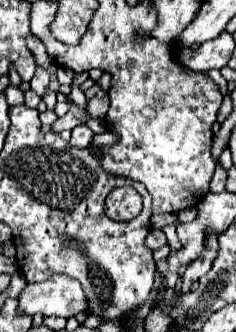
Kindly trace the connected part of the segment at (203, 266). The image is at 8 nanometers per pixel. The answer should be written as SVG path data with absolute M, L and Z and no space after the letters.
M214 240L214 242L210 242L210 250L206 250L206 254L202 254L202 258L198 258L198 262L192 262L192 264L186 268L186 272L184 272L184 276L182 276L182 280L184 280L184 282L182 282L182 294L190 294L190 292L192 292L192 284L194 284L202 274L206 274L206 272L210 270L216 252L218 252L218 242Z

